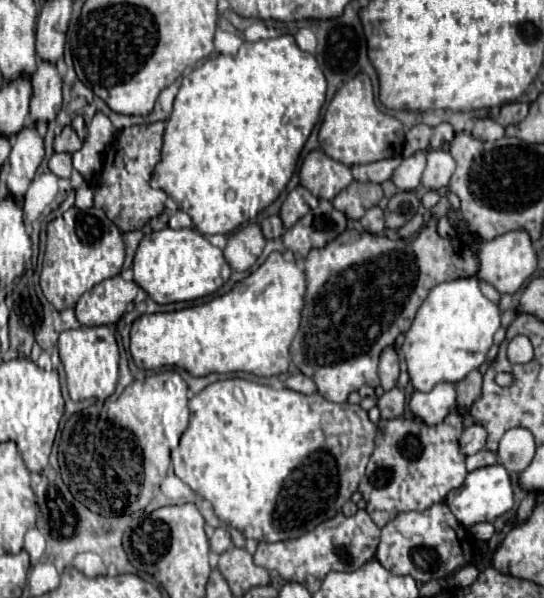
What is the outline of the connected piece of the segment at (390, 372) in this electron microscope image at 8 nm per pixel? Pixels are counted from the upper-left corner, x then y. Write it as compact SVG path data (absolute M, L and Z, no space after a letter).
M388 347L382 353L378 373L380 373L380 385L384 391L390 391L396 387L396 383L398 383L398 351L394 347Z

